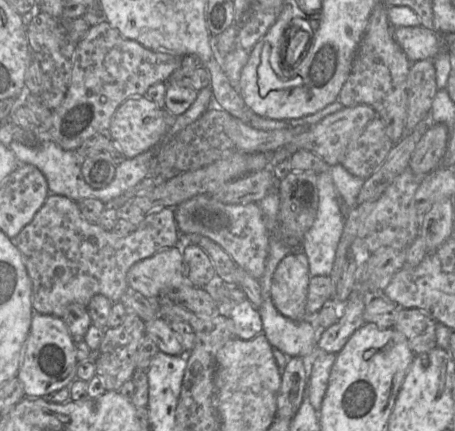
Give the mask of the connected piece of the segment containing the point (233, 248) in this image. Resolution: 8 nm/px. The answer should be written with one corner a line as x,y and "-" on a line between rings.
200,194
173,209
177,227
182,235
205,236
220,245
232,260
253,278
258,280
263,275
269,253
269,231
257,203
224,204
210,194

